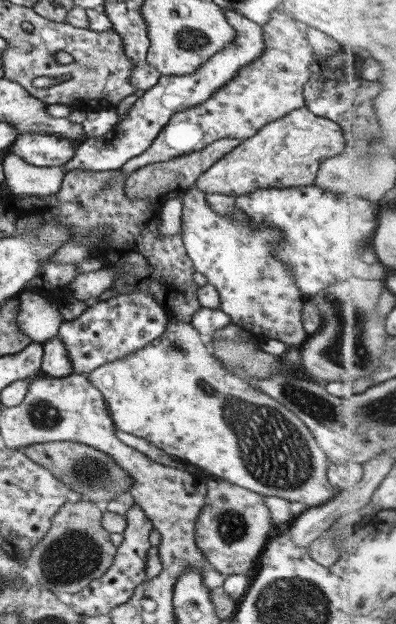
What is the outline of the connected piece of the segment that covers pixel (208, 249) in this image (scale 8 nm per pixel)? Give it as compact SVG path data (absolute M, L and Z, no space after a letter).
M190 187L183 195L181 213L182 241L187 254L193 261L196 271L208 278L208 284L217 289L220 309L231 317L234 323L254 335L265 335L269 339L283 341L287 347L300 347L310 336L303 328L301 309L305 295L298 289L291 267L276 260L273 249L283 238L281 231L270 229L251 229L249 217L243 211L233 211L220 215L210 209L204 193L197 187Z

